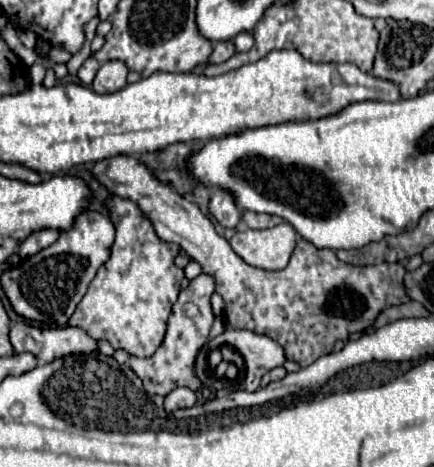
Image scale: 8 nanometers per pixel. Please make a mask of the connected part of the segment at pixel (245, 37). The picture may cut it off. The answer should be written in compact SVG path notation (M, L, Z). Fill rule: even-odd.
M242 31L236 39L234 39L234 45L238 51L250 51L252 45L254 45L254 37L252 37L252 31Z

